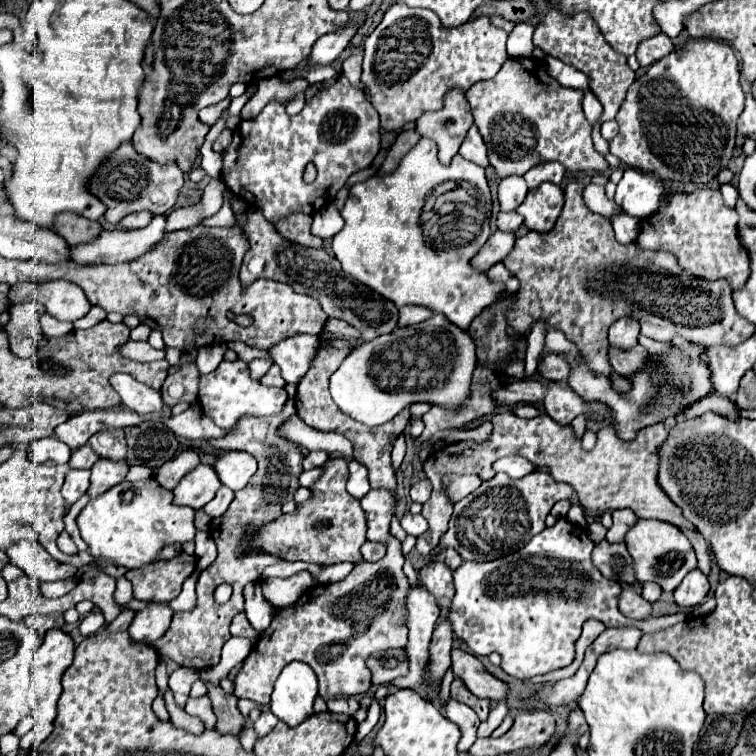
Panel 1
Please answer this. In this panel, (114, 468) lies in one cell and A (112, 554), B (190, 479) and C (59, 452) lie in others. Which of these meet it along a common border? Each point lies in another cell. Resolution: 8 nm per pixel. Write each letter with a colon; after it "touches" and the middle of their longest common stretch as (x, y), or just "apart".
A: touches (107, 490)
B: apart
C: apart

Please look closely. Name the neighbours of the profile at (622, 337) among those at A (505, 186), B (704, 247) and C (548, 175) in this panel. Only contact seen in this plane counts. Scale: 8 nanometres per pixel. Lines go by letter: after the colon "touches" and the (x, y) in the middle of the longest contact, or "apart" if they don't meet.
A: apart
B: apart
C: apart

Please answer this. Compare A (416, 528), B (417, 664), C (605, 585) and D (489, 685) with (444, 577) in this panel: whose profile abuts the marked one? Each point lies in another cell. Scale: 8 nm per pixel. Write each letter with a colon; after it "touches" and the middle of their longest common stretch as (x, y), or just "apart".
A: apart
B: touches (429, 591)
C: touches (454, 587)
D: apart

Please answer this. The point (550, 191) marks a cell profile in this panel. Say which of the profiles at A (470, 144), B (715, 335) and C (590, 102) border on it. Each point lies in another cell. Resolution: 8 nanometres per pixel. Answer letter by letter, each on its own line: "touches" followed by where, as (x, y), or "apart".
A: apart
B: touches (557, 218)
C: apart

